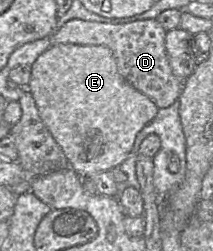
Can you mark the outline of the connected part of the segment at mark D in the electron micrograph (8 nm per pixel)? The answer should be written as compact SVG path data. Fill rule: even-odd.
M75 18L66 22L62 27L57 28L50 38L52 45L78 44L107 46L113 52L121 76L137 90L152 99L158 108L166 108L179 98L184 83L184 81L180 80L172 72L165 48L166 33L167 31L156 19L144 19L124 24L107 24Z

